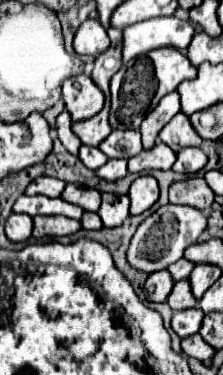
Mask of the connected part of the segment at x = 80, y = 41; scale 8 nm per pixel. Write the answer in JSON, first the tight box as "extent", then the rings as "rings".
{"extent":[74,20,110,56],"rings":[[[98,20],[82,22],[82,26],[78,28],[76,38],[74,38],[74,50],[78,54],[98,56],[98,54],[106,52],[108,46],[110,46],[110,38]]]}

